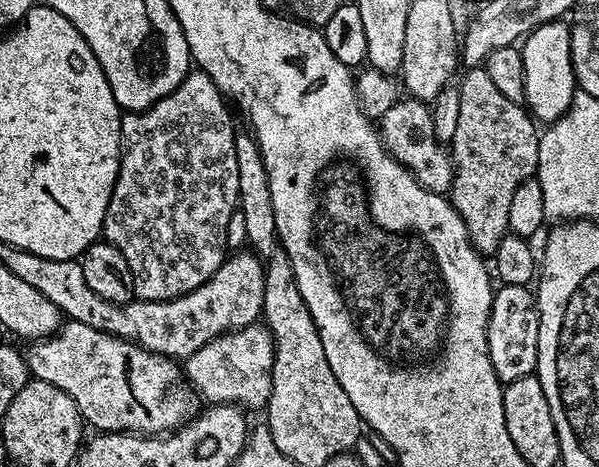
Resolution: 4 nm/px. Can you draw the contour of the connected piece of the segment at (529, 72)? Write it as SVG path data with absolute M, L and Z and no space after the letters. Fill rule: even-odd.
M563 20L548 21L532 30L522 41L524 54L524 101L533 118L551 123L568 110L578 86L572 66L572 31Z

